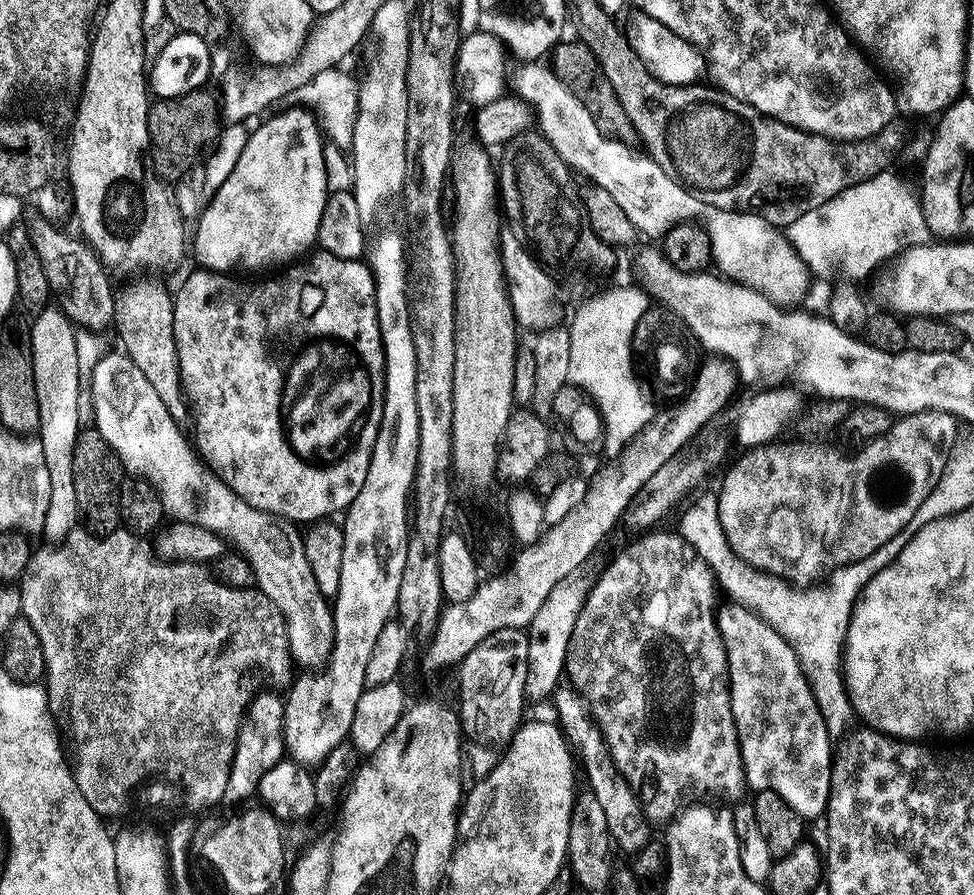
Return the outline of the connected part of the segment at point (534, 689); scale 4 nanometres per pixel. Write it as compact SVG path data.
M588 570L566 578L552 590L546 604L529 626L530 658L528 659L529 676L527 678L528 700L533 702L548 701L556 694L563 681L568 661L569 644L573 640L574 626L587 604L595 587L595 577Z

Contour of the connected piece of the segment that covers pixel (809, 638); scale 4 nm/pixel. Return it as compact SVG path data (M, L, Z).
M904 529L886 547L880 548L874 555L868 556L850 567L836 568L832 574L832 585L829 587L830 590L826 597L823 598L822 604L804 604L799 612L795 598L776 596L776 590L767 577L764 577L761 583L756 585L756 600L752 600L750 609L768 621L795 650L800 665L804 668L804 676L807 678L819 709L822 711L822 724L827 720L851 720L856 715L856 708L850 705L852 702L851 695L845 691L847 679L844 673L844 659L848 630L856 605L856 600L852 596L854 596L854 592L860 592L864 589L860 580L856 580L856 584L851 587L848 584L840 584L837 578L840 576L868 576L868 580L872 583L878 574L896 564L910 542L915 539L912 531Z

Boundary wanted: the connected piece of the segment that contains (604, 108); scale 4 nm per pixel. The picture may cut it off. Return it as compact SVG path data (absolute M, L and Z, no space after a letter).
M561 42L552 49L550 53L550 68L555 72L558 79L567 86L574 96L590 112L598 129L606 137L615 143L624 144L626 147L635 149L641 143L638 130L626 114L625 107L618 100L617 91L611 85L608 72L600 64L599 58L595 56L590 46L581 42L568 44Z

